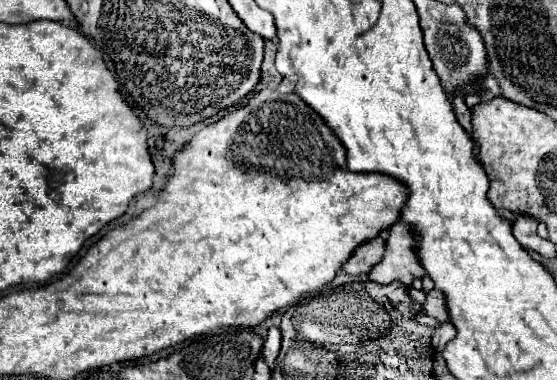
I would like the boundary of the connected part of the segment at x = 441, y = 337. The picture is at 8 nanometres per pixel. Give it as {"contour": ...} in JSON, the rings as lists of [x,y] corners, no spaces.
{"contour":[[[442,322],[438,326],[434,326],[434,338],[432,338],[432,346],[436,352],[440,352],[444,348],[444,342],[452,340],[452,336],[456,336],[456,330],[452,330],[452,324]]]}

